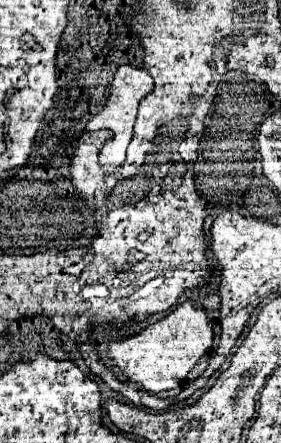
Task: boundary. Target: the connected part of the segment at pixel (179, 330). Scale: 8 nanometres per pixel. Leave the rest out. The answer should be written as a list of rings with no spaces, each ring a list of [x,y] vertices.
[[[187,299],[177,309],[173,309],[167,317],[161,321],[141,329],[139,333],[131,337],[109,337],[109,359],[113,365],[137,387],[157,395],[161,391],[169,391],[177,387],[187,373],[193,369],[193,365],[207,353],[213,341],[211,323],[207,319],[207,311],[195,301]]]

